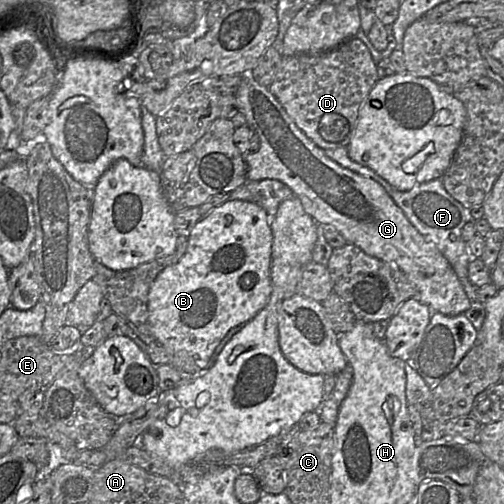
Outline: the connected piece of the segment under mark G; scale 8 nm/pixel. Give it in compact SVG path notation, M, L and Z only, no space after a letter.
M251 73L242 74L242 76L241 84L234 95L237 98L239 112L245 115L247 125L258 135L260 140L258 151L248 152L244 155L248 181L276 179L283 182L300 199L305 212L317 224L333 226L347 243L354 244L371 257L399 268L417 287L417 294L413 298L428 305L432 311L444 315L464 314L470 308L470 302L453 268L437 247L427 241L409 222L386 190L375 180L344 168L330 159L324 150L309 139L295 124L270 92L269 87L256 82Z

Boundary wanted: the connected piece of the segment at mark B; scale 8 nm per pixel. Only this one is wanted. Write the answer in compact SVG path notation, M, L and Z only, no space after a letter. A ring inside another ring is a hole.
M228 200L202 216L188 236L183 257L158 274L148 295L148 321L155 341L170 354L185 352L195 361L208 362L231 328L251 321L265 307L272 292L270 219L255 202Z

